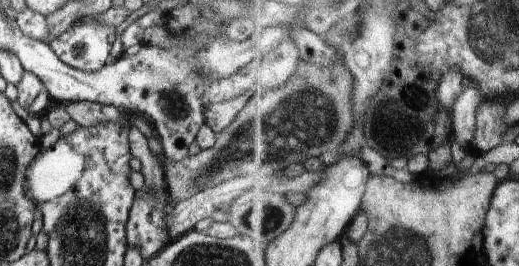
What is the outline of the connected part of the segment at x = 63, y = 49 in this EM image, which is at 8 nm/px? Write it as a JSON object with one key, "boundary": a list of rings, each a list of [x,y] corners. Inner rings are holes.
{"boundary":[[[82,16],[49,44],[64,64],[84,72],[94,72],[105,65],[117,38],[114,26],[100,26],[92,17]]]}

